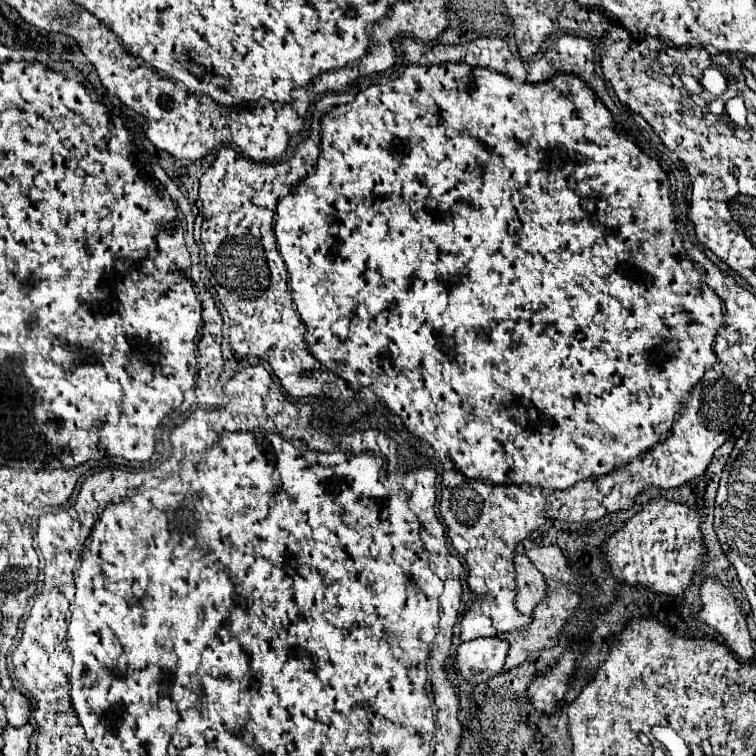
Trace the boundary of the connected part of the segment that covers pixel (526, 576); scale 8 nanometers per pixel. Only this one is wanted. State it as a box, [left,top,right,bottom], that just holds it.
[514,554,546,614]

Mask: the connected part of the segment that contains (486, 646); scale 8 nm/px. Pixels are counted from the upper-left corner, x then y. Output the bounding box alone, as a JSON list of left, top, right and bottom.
[456,638,508,684]

